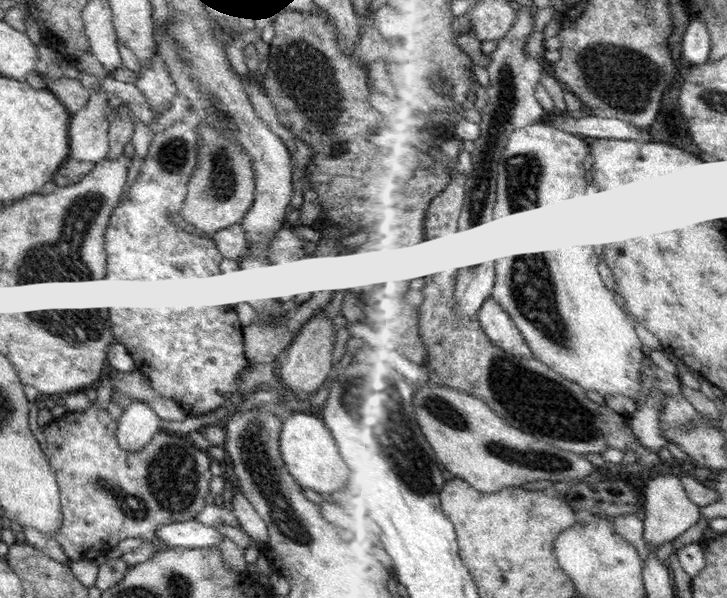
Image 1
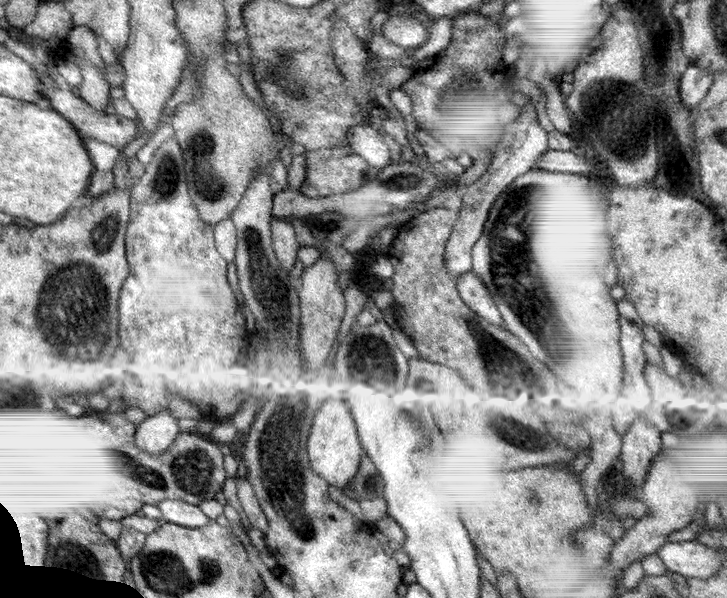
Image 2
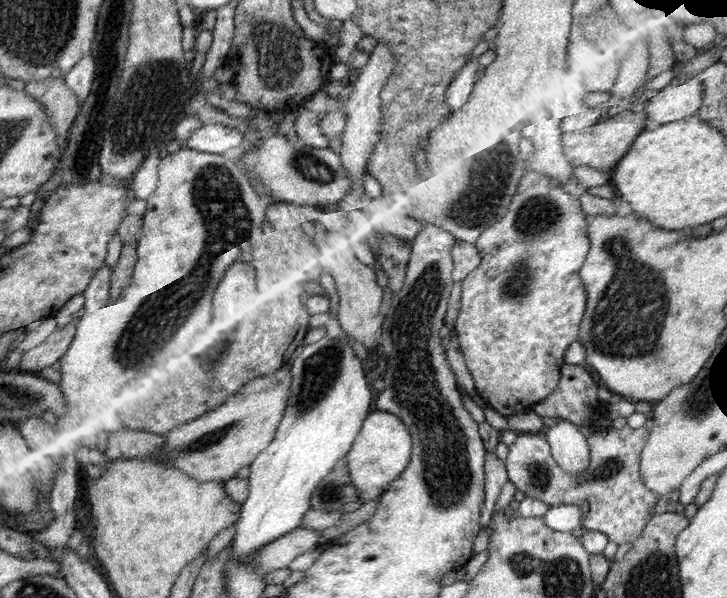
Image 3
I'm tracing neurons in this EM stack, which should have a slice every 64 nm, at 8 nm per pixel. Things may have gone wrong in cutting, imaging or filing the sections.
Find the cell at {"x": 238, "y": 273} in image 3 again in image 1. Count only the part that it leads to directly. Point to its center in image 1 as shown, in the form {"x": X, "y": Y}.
{"x": 500, "y": 328}

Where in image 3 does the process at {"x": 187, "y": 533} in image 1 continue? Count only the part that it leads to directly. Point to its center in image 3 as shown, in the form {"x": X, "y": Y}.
{"x": 570, "y": 519}

